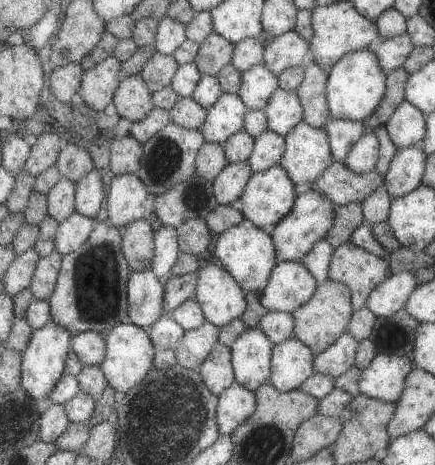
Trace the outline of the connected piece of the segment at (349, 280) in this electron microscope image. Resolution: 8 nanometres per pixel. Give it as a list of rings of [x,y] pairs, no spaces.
[[[350,242],[333,248],[326,269],[328,280],[348,287],[353,311],[362,308],[368,293],[390,274],[386,260]]]

